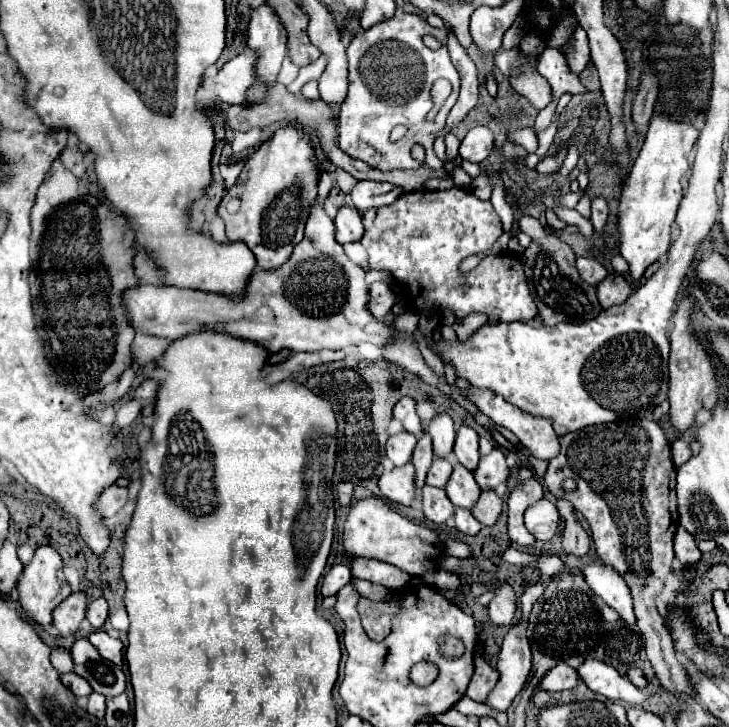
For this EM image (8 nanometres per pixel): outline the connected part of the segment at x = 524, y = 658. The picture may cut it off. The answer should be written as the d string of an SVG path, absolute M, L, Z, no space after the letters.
M519 620L503 640L497 670L501 674L497 686L487 698L487 704L497 710L507 710L519 690L525 686L531 672L531 646L527 638L527 622Z

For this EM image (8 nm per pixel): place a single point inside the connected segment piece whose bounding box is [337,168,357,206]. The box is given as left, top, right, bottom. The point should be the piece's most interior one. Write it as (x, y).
(346, 182)

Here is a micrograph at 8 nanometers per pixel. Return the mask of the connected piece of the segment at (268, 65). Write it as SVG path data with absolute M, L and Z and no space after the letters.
M261 4L251 12L247 48L257 52L257 78L261 82L273 84L275 76L285 58L287 32L281 22L277 22L277 14L269 4Z

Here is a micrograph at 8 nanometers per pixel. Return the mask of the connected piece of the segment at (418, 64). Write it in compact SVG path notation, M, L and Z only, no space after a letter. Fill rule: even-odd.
M399 12L393 18L383 20L369 30L353 36L347 48L349 92L339 114L339 148L345 154L381 172L417 170L421 164L411 158L411 148L415 144L421 144L427 154L427 166L433 170L443 166L443 162L433 152L433 134L445 126L447 114L459 94L459 74L449 60L445 38L445 28L431 28L423 18L407 12ZM425 34L441 40L443 46L439 50L429 50L423 44ZM405 46L413 52L407 52ZM437 78L449 80L453 92L445 100L437 116L433 120L427 120L427 114L433 106L429 90ZM397 124L403 124L407 128L407 134L401 140L393 142L389 136Z

